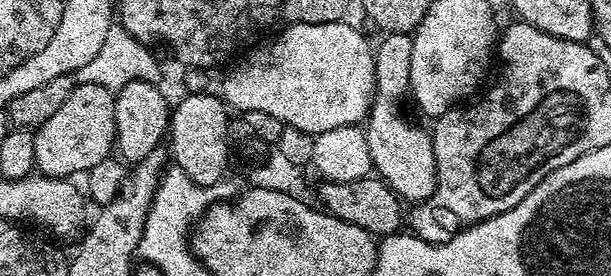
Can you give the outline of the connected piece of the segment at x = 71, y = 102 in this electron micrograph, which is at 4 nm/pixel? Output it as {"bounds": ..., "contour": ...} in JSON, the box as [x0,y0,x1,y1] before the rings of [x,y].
{"bounds":[33,84,117,179],"contour":[[[99,84],[74,85],[71,96],[67,96],[59,112],[55,112],[47,124],[33,131],[36,173],[51,178],[72,179],[73,174],[84,175],[106,161],[114,153],[117,141],[114,97],[114,91]]]}

